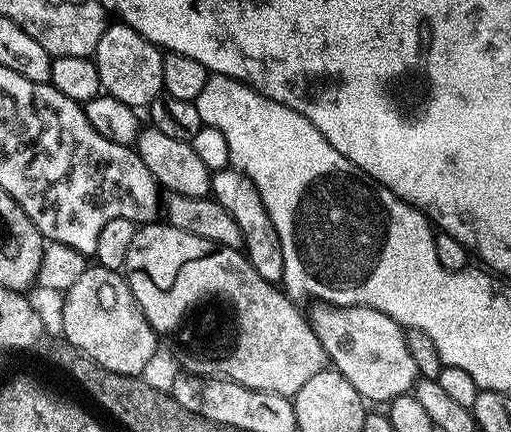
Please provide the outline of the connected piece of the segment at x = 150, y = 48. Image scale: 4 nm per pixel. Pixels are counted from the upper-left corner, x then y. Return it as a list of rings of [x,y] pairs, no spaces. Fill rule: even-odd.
[[[123,24],[109,25],[104,31],[102,40],[98,40],[98,48],[94,61],[100,77],[100,88],[114,100],[122,100],[122,104],[133,108],[151,107],[152,101],[160,97],[162,84],[162,60],[164,54],[159,46],[146,40],[135,30]]]

